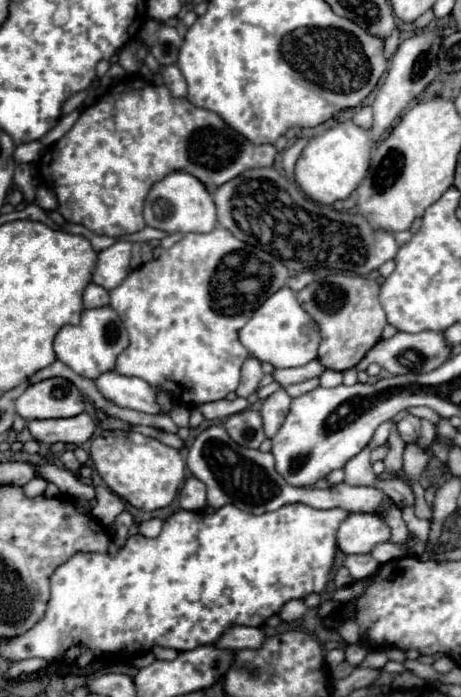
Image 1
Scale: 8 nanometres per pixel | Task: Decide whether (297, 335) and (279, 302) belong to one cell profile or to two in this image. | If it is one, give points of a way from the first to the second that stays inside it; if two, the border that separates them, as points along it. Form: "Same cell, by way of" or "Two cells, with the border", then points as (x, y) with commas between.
Same cell, by way of (294, 324)

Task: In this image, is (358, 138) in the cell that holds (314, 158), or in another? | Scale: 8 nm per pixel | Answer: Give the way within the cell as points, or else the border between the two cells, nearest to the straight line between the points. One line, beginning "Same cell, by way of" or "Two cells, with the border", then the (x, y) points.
Same cell, by way of (336, 150)

